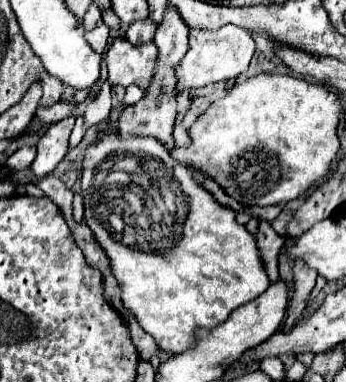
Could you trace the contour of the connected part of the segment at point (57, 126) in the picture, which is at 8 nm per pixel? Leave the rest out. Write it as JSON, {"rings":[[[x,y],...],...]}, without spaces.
{"rings":[[[69,117],[69,119],[63,119],[63,121],[53,123],[41,135],[39,143],[35,145],[35,149],[37,149],[35,161],[29,167],[31,173],[37,179],[47,177],[49,173],[53,173],[53,169],[63,161],[63,157],[69,151],[69,135],[73,131],[73,125],[75,125],[75,119]]]}

